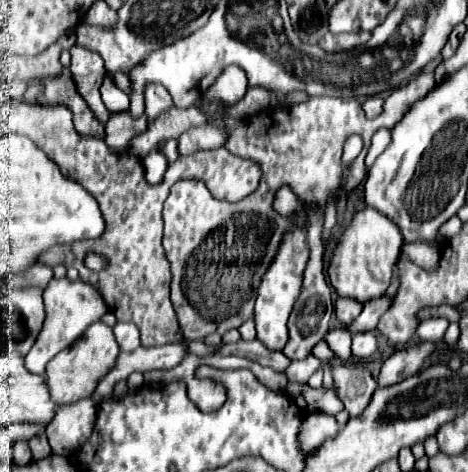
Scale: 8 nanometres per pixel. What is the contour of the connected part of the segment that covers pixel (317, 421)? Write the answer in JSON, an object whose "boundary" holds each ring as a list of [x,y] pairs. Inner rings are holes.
{"boundary":[[[317,410],[303,418],[303,426],[299,428],[299,442],[303,450],[307,450],[309,454],[315,448],[319,448],[327,438],[333,438],[337,430],[339,430],[337,420],[331,414]]]}

